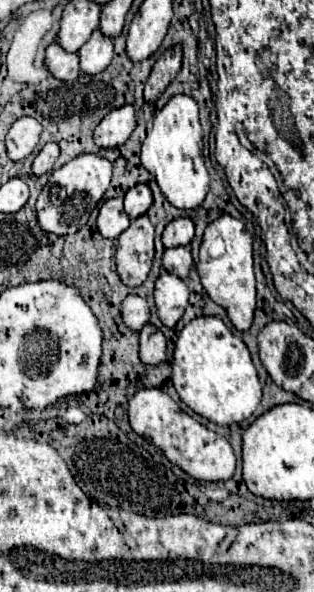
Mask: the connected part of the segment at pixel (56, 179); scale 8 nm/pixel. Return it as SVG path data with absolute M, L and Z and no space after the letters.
M82 153L80 157L74 157L60 169L52 171L48 183L44 185L36 201L36 213L42 229L56 235L74 235L80 227L86 225L90 213L102 201L106 189L110 187L112 173L112 163L96 153Z

